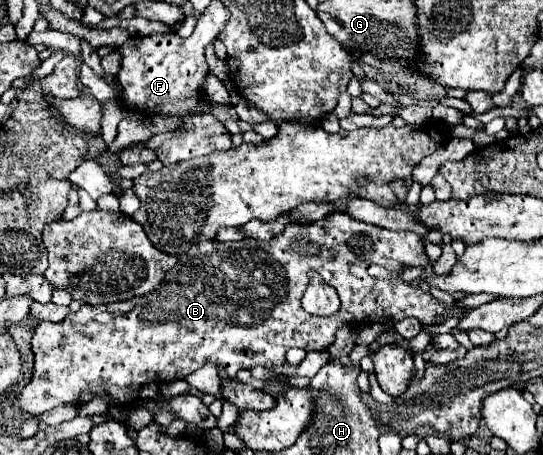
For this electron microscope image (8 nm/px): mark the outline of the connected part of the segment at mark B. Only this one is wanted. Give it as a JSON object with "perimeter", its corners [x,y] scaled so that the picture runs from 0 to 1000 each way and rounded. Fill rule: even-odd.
{"perimeter":[[[610,468],[610,473],[599,473],[595,481],[580,486],[580,490],[569,490],[569,495],[554,495],[554,490],[532,490],[521,512],[514,512],[510,521],[503,521],[499,530],[466,530],[466,525],[444,525],[444,530],[425,530],[425,534],[407,534],[407,530],[374,530],[374,534],[363,534],[355,538],[341,560],[333,560],[330,578],[304,604],[304,613],[297,618],[297,626],[278,640],[274,648],[263,648],[263,653],[245,653],[245,657],[234,657],[234,662],[215,662],[215,666],[201,666],[201,670],[153,670],[142,688],[127,688],[116,705],[109,710],[94,710],[94,705],[76,705],[68,719],[64,719],[64,732],[61,732],[61,745],[57,745],[57,767],[64,776],[64,807],[61,807],[61,824],[57,824],[57,837],[42,851],[42,859],[35,864],[31,873],[31,886],[39,895],[39,903],[53,903],[53,908],[83,908],[90,899],[101,899],[109,890],[153,890],[160,886],[168,873],[186,873],[190,881],[197,881],[199,890],[247,890],[256,881],[256,855],[267,846],[267,842],[315,842],[322,833],[341,833],[344,824],[359,820],[363,811],[370,811],[381,793],[407,807],[414,820],[418,820],[418,835],[422,837],[420,848],[413,851],[409,859],[409,873],[425,884],[433,886],[444,903],[451,899],[470,899],[470,903],[488,903],[495,895],[506,890],[506,873],[492,868],[492,864],[481,864],[462,846],[448,840],[429,840],[436,815],[444,811],[466,811],[473,802],[525,802],[525,771],[532,763],[558,763],[558,767],[602,767],[613,749],[617,749],[617,727],[632,714],[632,710],[643,710],[643,714],[657,714],[657,710],[676,710],[676,705],[702,705],[709,697],[724,697],[724,705],[738,705],[746,697],[764,697],[772,701],[775,710],[816,710],[823,697],[849,697],[853,692],[853,679],[845,679],[842,670],[834,670],[831,688],[820,684],[820,670],[812,662],[805,662],[801,653],[794,653],[790,644],[775,640],[775,635],[764,635],[757,631],[753,622],[742,622],[735,613],[742,587],[783,587],[790,574],[786,574],[786,560],[783,560],[783,543],[779,543],[779,521],[761,508],[716,508],[716,503],[702,503],[702,499],[691,499],[691,495],[676,495],[676,490],[661,490],[657,481],[635,473],[635,468]],[[573,596],[584,596],[591,604],[591,613],[599,622],[606,622],[610,631],[621,635],[624,653],[628,653],[628,679],[624,688],[617,692],[606,692],[606,697],[584,697],[584,692],[569,692],[558,684],[554,675],[554,653],[562,644],[562,631],[569,626],[569,600]]]}

